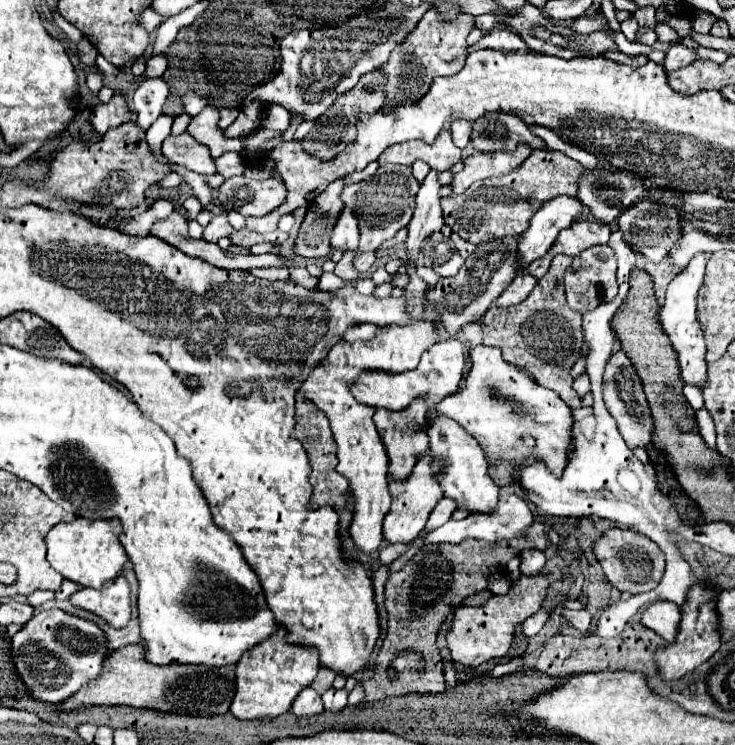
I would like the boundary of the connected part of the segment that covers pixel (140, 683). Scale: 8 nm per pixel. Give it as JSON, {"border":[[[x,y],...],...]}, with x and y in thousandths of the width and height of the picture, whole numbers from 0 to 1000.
{"border":[[[189,864],[170,867],[165,872],[148,875],[148,883],[143,883],[143,894],[137,897],[135,910],[121,915],[121,921],[113,921],[105,932],[94,934],[94,940],[80,942],[75,948],[78,956],[99,956],[113,948],[181,948],[181,950],[203,950],[216,956],[233,956],[233,958],[257,958],[257,961],[290,961],[290,958],[306,958],[314,948],[320,932],[320,891],[287,897],[287,894],[208,894],[197,889],[197,872]]]}

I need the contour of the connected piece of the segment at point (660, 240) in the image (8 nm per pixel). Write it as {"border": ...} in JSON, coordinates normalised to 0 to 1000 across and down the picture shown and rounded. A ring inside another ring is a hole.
{"border":[[[872,268],[864,277],[859,277],[856,282],[850,282],[842,290],[842,309],[848,311],[850,325],[872,338],[875,344],[880,344],[886,352],[899,352],[899,346],[905,346],[916,328],[927,319],[927,295],[924,295],[924,282],[921,279],[905,279],[897,274],[888,274],[883,268]]]}

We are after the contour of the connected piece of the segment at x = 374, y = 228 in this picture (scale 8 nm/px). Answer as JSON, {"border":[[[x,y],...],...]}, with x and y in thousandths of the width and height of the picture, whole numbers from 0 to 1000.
{"border":[[[527,220],[516,223],[516,228],[494,244],[469,250],[464,258],[464,268],[469,277],[486,287],[488,295],[488,309],[491,309],[491,322],[488,322],[488,336],[491,338],[510,338],[518,325],[535,319],[546,306],[556,301],[556,293],[565,282],[565,263],[570,255],[570,244],[562,239],[556,223],[543,223],[543,220]]]}

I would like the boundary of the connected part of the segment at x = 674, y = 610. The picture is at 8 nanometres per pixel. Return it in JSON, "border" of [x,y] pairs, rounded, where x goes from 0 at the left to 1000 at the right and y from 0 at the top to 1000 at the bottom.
{"border":[[[897,805],[888,808],[872,830],[872,838],[883,846],[888,846],[891,851],[897,851],[902,859],[916,862],[916,856],[921,854],[921,840],[927,835],[927,821],[924,813],[907,805]]]}

